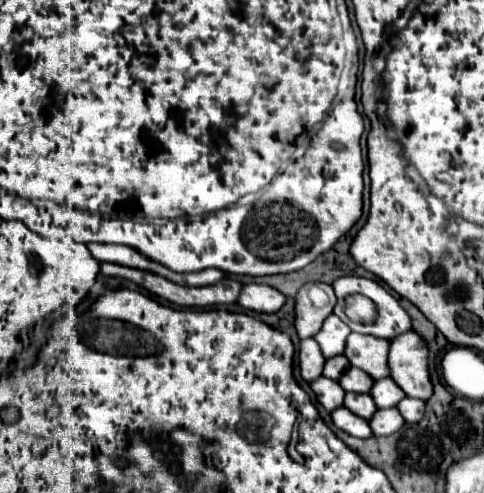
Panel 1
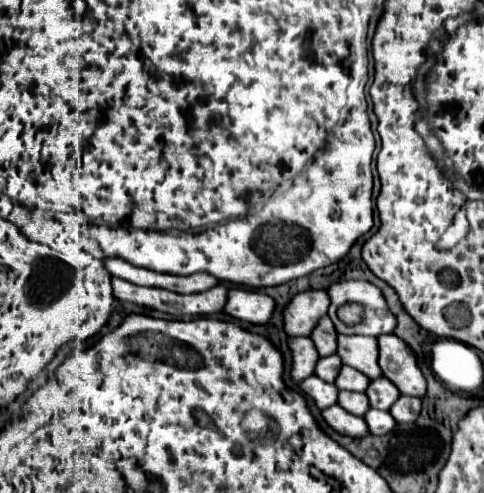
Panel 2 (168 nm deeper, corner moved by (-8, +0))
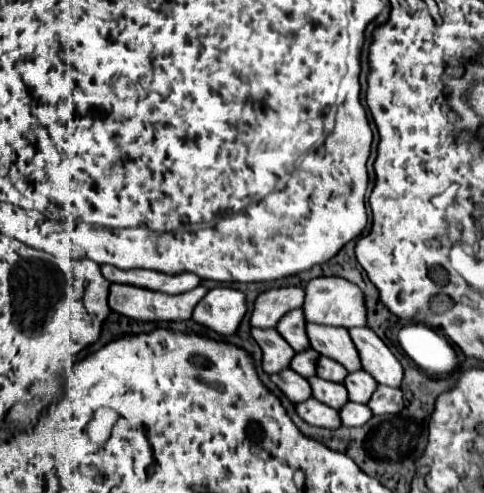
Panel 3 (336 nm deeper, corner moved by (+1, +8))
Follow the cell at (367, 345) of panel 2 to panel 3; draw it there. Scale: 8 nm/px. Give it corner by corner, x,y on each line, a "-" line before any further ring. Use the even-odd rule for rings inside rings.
306,324
306,334
310,348
320,356
340,362
348,372
360,370
360,358
352,346
352,340
348,338
348,330
324,324

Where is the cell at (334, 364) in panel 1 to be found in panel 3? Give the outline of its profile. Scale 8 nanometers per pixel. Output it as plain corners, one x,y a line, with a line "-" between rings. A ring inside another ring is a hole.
310,348
304,350
304,352
298,352
292,362
290,362
290,368
296,370
300,376
304,378
310,378
316,374
316,362
318,362
318,354
314,354

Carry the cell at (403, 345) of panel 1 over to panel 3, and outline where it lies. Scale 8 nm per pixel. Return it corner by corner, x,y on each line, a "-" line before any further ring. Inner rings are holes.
366,326
348,330
350,338
358,350
362,370
366,370
378,384
398,388
402,382
402,366
390,348

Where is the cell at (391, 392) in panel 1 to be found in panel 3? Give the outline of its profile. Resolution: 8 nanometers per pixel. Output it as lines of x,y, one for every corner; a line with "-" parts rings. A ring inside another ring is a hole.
364,370
348,374
342,384
348,390
348,400
358,402
358,404
368,404
368,398
372,396
372,390
376,390
376,386
378,386
376,380

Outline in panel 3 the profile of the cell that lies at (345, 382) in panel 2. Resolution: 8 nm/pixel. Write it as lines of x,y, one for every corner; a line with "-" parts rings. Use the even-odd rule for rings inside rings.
318,358
318,364
316,364
316,376
324,378
324,380
330,380
330,382
342,382
344,376
348,372
338,364
338,362
332,362
330,358

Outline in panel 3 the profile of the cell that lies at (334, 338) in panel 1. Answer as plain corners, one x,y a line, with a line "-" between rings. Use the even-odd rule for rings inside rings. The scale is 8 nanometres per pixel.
300,308
288,312
288,314
276,324
276,332
278,332
296,352
302,352
302,350
308,348
306,322
304,322
304,314
302,314

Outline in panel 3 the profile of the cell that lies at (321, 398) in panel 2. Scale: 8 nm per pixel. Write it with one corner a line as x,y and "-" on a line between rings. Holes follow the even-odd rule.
286,368
286,370
278,372
278,374
272,374
270,380
272,380
272,382
284,392
284,396
286,396
290,402
294,402
294,404
308,400
310,394
312,394
312,390
308,390
308,380
302,378
300,374
296,374
296,372
290,370
290,368

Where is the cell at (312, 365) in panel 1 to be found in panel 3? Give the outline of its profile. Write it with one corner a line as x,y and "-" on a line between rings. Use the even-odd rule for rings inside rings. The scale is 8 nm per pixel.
250,328
250,336
262,348
262,370
266,374
276,374
290,366
296,352
288,346
288,342
280,342
280,334
276,334
274,328

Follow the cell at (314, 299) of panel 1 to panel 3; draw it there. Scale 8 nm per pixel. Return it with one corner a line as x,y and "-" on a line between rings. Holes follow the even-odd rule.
286,286
286,288
272,288
262,292
250,316
250,326
256,328
274,328
278,320
294,310
300,308
304,302
304,290
300,286

